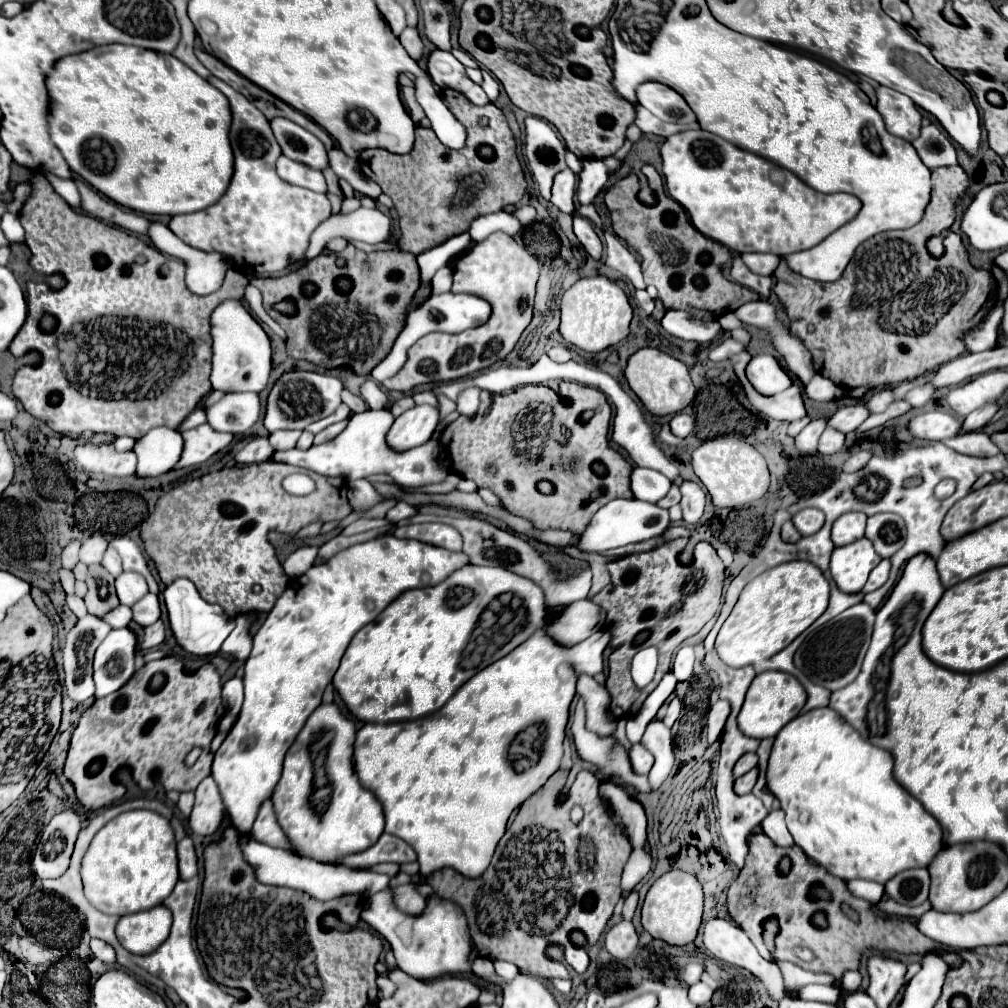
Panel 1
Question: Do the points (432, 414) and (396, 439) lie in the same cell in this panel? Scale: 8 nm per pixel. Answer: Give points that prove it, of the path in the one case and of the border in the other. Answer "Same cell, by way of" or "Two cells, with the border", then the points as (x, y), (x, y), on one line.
Same cell, by way of (421, 414), (406, 432)

